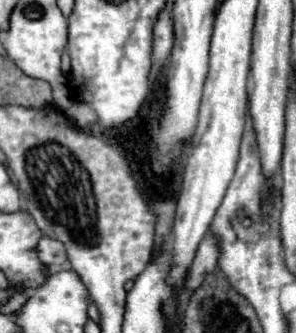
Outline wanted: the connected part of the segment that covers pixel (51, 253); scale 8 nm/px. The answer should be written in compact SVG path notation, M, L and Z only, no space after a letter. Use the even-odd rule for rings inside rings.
M41 238L37 244L37 254L45 266L61 266L67 262L67 252L63 250L63 244L53 238Z

